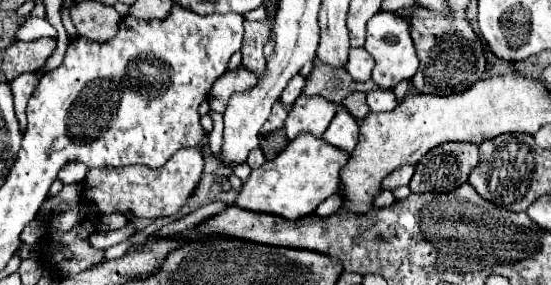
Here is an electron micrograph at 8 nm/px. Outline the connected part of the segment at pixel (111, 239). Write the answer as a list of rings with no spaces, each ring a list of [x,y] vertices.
[[[127,223],[123,229],[117,229],[117,231],[109,231],[109,233],[93,233],[89,237],[89,243],[95,247],[95,249],[107,249],[111,245],[117,245],[119,241],[125,241],[125,239],[131,239],[133,235],[133,227],[131,223]]]

